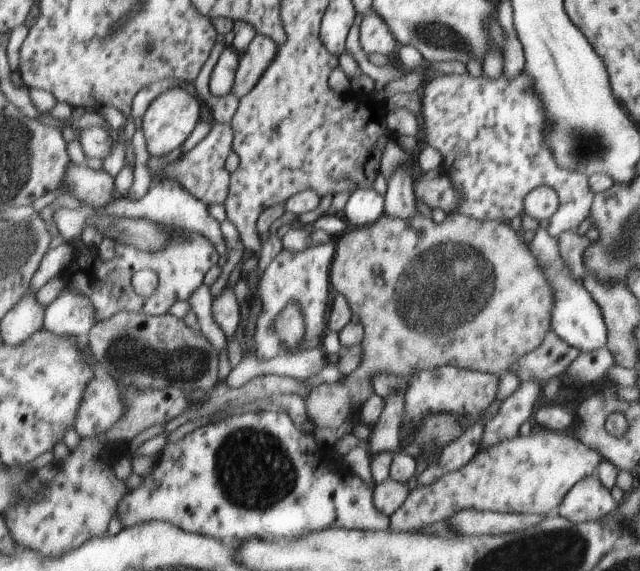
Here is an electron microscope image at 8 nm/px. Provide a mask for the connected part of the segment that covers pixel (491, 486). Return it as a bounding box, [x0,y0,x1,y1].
[389,430,604,532]

